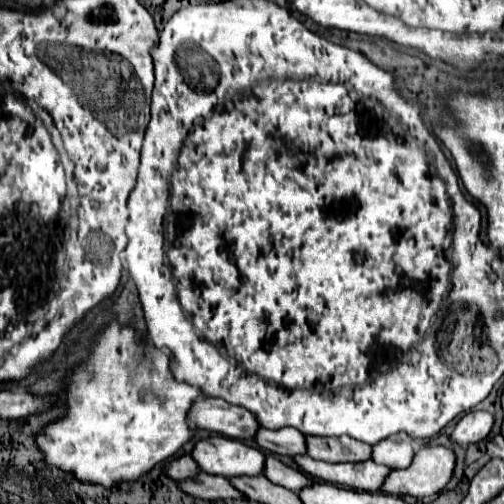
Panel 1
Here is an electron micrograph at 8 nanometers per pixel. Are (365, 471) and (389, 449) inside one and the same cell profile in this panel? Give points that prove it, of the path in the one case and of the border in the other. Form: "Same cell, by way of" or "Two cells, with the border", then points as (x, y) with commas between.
Two cells, with the border (372, 458), (373, 461), (375, 461), (375, 463), (386, 465), (387, 467), (392, 467), (394, 470)

